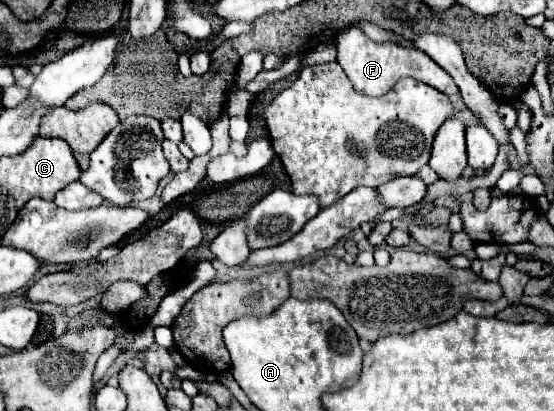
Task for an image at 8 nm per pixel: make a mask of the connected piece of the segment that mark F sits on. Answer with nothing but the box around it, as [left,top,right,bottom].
[336,28,458,96]

